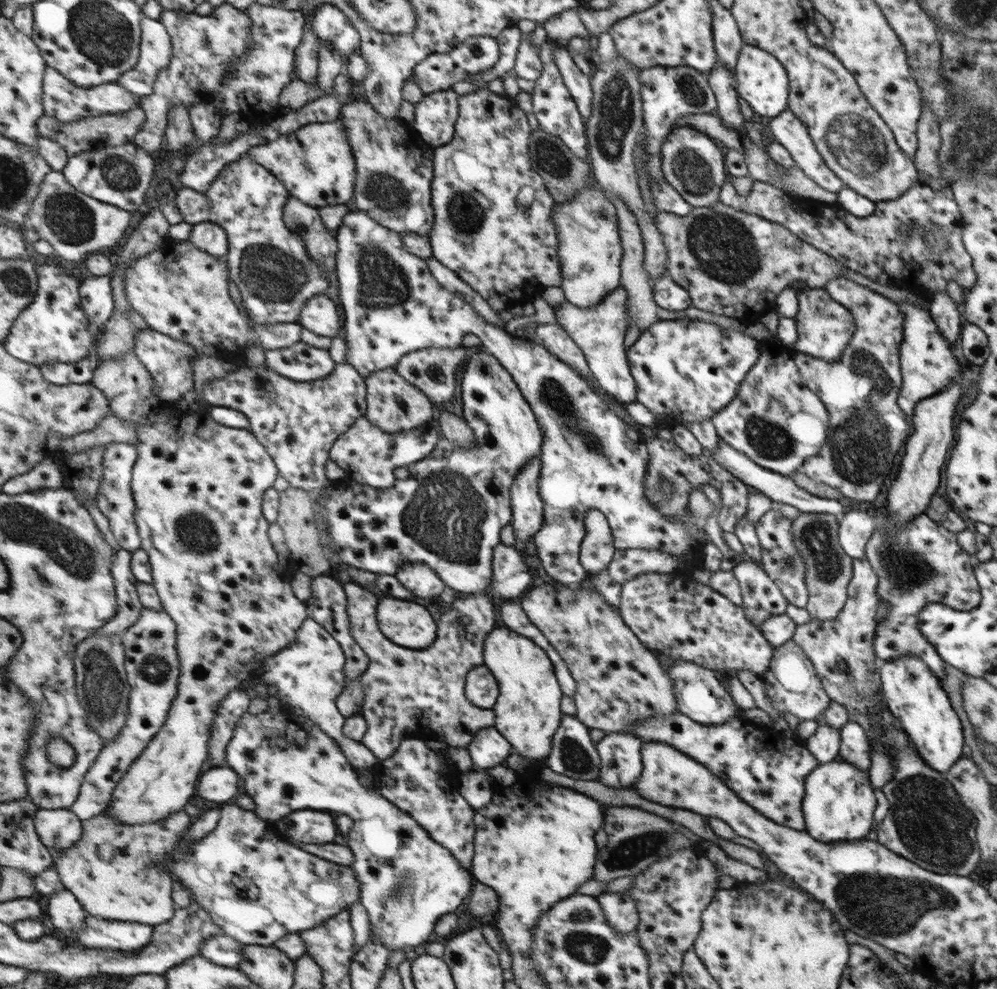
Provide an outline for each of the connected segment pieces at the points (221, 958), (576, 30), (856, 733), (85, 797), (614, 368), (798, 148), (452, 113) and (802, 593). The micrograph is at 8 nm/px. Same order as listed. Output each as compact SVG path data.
M221 933L204 940L200 954L217 965L238 967L243 962L243 945L245 944L241 944L238 940Z
M563 10L563 12L552 16L542 23L546 38L565 46L570 38L579 36L588 41L588 32L579 20L575 10Z
M848 723L838 732L840 741L837 759L867 771L869 768L870 746L863 728L856 723Z
M144 609L139 620L119 634L124 642L127 658L126 670L131 686L127 726L120 736L104 744L104 750L86 774L80 797L69 807L84 822L104 814L113 798L113 791L122 777L148 749L150 742L160 733L173 703L179 695L179 680L182 673L181 659L177 648L178 628L176 620L165 610Z
M618 287L608 292L597 304L587 308L577 308L567 300L553 308L555 323L581 350L598 388L623 404L636 401L635 381L629 370L626 352L623 350L623 340L628 329L626 302L626 290Z
M786 108L783 113L768 120L766 134L784 146L793 159L794 166L805 176L811 177L823 190L837 193L845 187L835 173L827 168L814 147L806 126L791 110Z
M450 88L444 91L424 94L419 102L414 104L414 119L410 127L431 147L446 145L452 137L453 125L457 118L457 97Z
M774 507L759 517L759 520L754 524L754 531L761 551L760 567L776 584L788 604L804 608L808 597L807 589L803 582L803 575L806 570L802 559L803 556L800 556L798 550L792 545L791 519L785 518L781 511Z

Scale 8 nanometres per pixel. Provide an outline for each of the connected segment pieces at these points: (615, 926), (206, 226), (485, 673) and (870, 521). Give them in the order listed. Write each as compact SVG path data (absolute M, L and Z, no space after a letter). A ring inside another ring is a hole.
M602 892L596 897L603 910L605 922L615 932L632 932L639 922L637 902L624 892Z
M203 222L193 226L188 241L203 252L209 252L209 254L227 259L229 238L227 238L227 232L219 224Z
M485 665L473 667L466 674L463 694L469 704L481 709L492 709L499 693L496 678Z
M846 509L838 519L838 538L844 553L852 559L863 559L865 543L874 532L874 517Z

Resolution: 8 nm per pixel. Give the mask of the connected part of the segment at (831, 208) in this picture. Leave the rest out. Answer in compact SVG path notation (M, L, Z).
M759 181L752 182L749 194L745 196L736 194L733 207L738 211L745 211L745 214L754 214L770 222L781 224L797 239L809 243L809 246L839 261L843 267L879 285L892 281L890 286L907 287L916 294L944 290L949 281L957 283L964 290L971 289L975 285L972 258L965 252L961 242L961 214L957 210L949 185L940 191L933 191L926 184L917 181L895 200L875 203L874 212L864 218L852 216L836 203L819 203L811 199L790 196L767 182Z

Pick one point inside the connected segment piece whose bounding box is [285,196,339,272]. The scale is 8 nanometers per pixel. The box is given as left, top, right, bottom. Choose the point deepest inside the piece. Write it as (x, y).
(304, 220)

